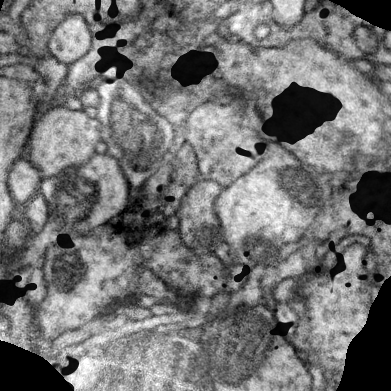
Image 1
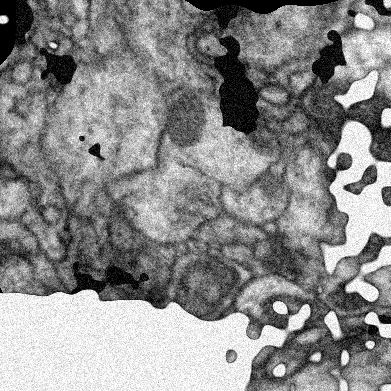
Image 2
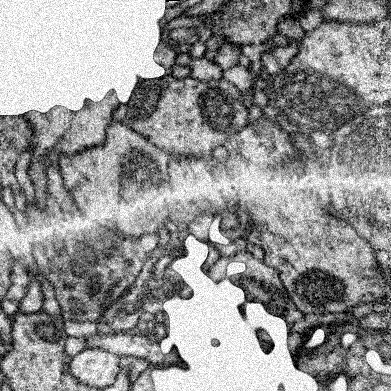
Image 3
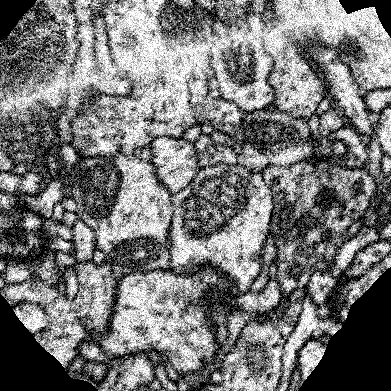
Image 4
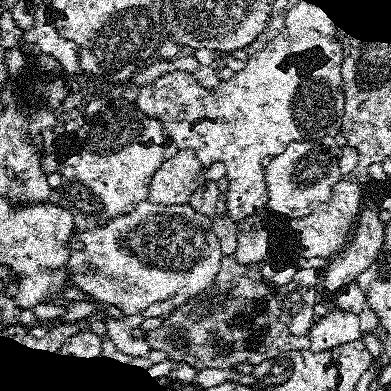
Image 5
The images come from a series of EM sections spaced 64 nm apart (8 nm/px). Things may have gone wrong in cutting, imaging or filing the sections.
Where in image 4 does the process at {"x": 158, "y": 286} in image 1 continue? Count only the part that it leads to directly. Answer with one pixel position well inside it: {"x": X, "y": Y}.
{"x": 118, "y": 86}

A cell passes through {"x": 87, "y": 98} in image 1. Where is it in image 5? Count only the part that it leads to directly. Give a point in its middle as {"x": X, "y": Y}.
{"x": 308, "y": 276}

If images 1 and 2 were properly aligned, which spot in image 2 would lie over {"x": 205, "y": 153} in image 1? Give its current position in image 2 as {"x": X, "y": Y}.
{"x": 195, "y": 214}

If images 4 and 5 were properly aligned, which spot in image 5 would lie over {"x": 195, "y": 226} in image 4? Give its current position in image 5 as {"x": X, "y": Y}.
{"x": 145, "y": 241}

